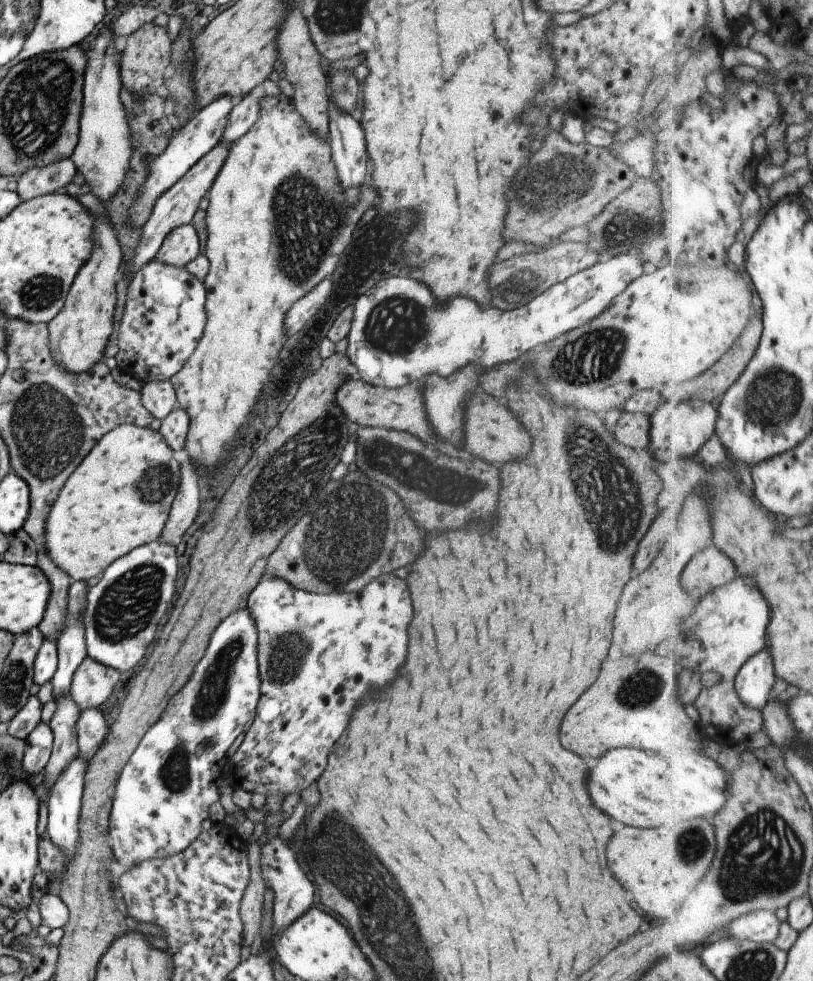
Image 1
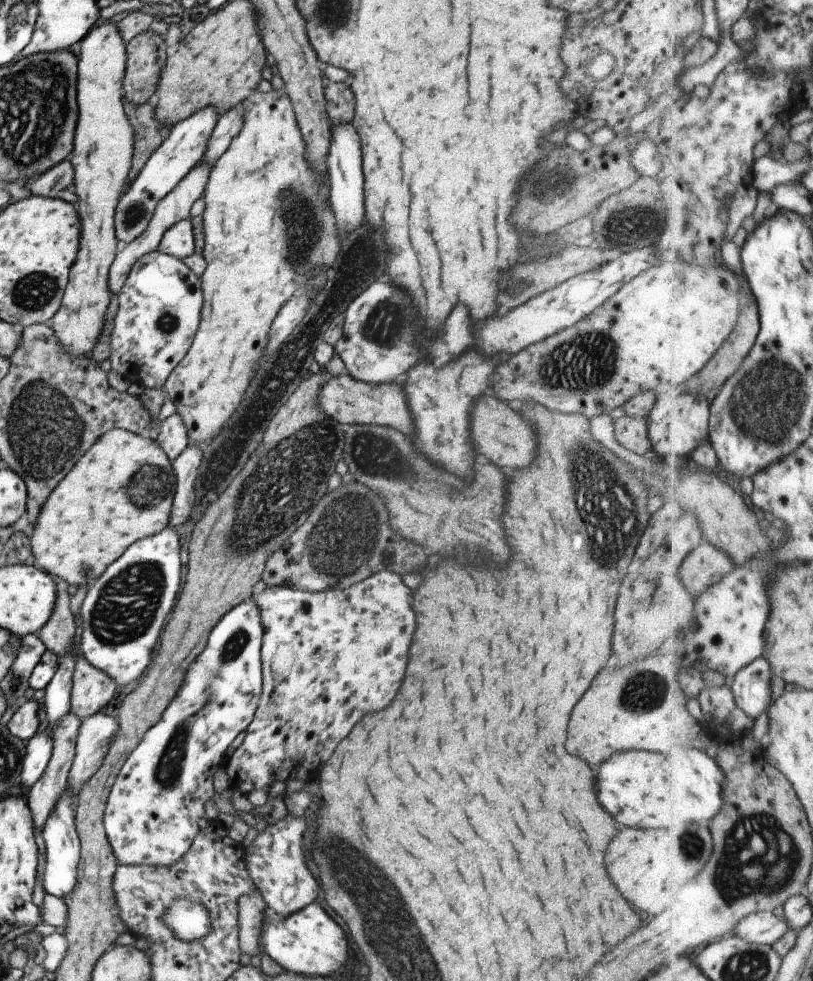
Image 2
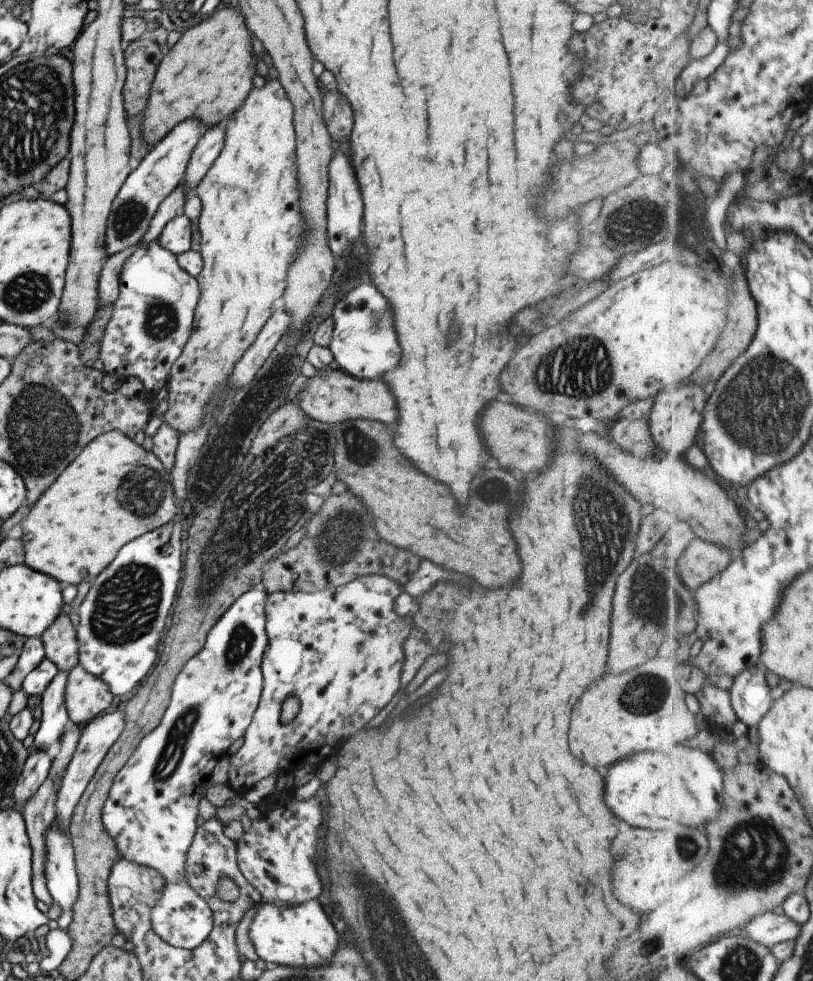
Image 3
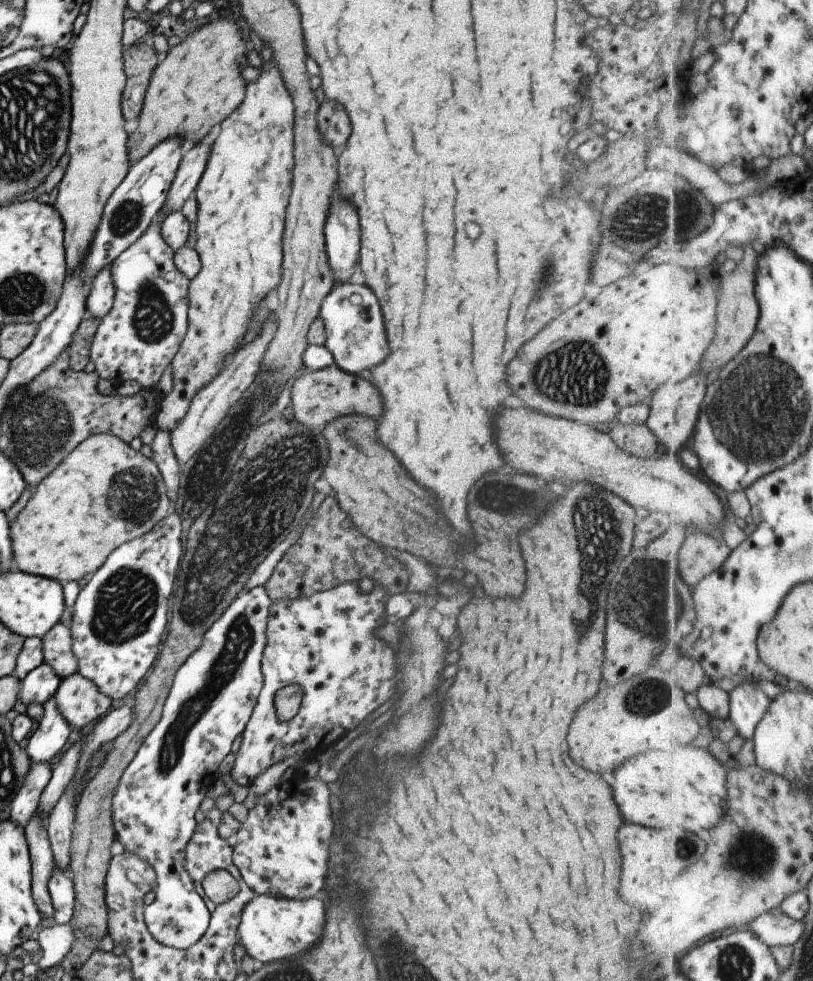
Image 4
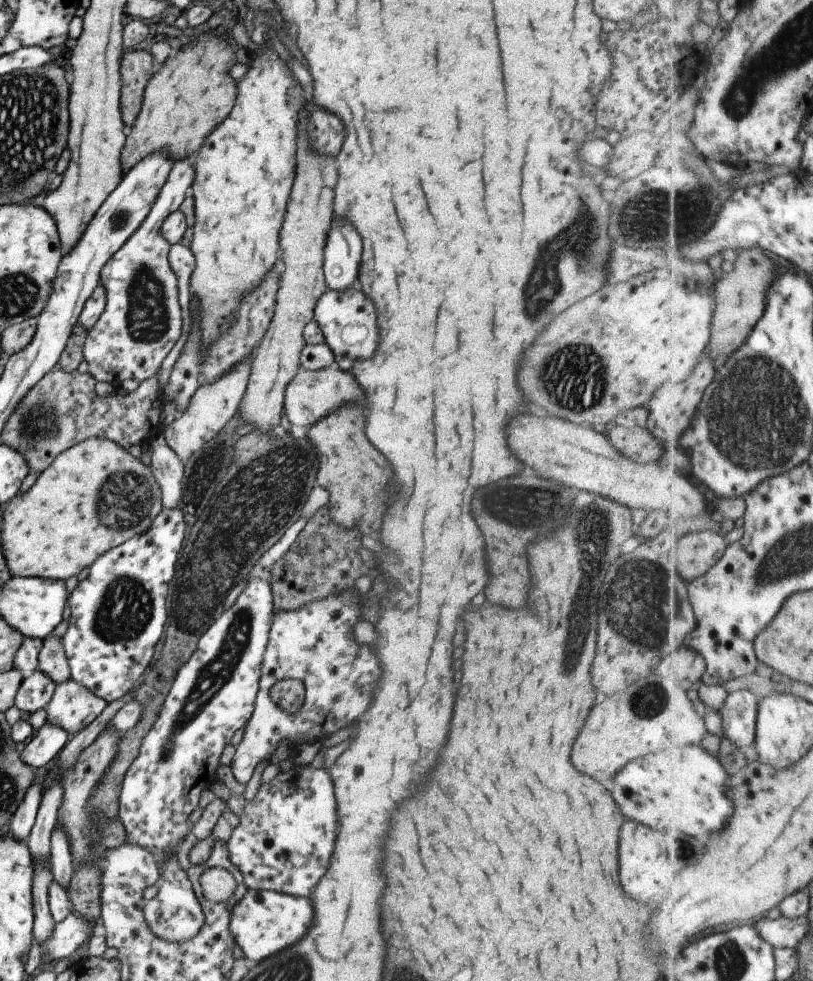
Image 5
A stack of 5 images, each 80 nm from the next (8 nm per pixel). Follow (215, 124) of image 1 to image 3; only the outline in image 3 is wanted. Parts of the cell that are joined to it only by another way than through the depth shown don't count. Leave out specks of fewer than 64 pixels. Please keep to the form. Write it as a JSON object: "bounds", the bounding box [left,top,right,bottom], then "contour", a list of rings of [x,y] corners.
{"bounds":[107,117,207,258],"contour":[[[196,117],[183,120],[160,142],[154,144],[136,170],[128,175],[121,191],[113,200],[107,220],[107,253],[109,258],[113,254],[122,252],[142,241],[143,234],[148,230],[152,217],[156,214],[162,200],[184,180],[191,152],[207,130],[207,126]]]}

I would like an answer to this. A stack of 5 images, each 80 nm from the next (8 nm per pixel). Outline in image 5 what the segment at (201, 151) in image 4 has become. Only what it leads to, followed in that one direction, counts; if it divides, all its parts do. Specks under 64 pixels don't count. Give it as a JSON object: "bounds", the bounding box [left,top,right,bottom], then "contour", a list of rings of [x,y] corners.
{"bounds":[83,158,195,388],"contour":[[[194,158],[178,159],[172,167],[168,180],[163,184],[160,194],[150,209],[144,222],[126,241],[110,260],[105,262],[101,270],[99,282],[107,292],[106,306],[100,318],[87,332],[83,357],[89,364],[89,373],[97,380],[114,384],[117,388],[124,380],[143,380],[158,374],[162,362],[174,348],[174,344],[182,336],[182,308],[178,299],[178,280],[169,263],[171,244],[162,236],[161,226],[164,219],[180,208],[186,198],[186,190],[192,186],[195,179]]]}

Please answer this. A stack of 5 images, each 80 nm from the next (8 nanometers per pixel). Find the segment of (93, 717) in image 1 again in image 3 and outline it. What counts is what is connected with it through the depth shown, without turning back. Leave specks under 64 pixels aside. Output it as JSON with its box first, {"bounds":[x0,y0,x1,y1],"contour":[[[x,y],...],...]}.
{"bounds":[54,710,124,833],"contour":[[[116,710],[114,713],[102,713],[101,715],[95,716],[94,719],[89,720],[80,727],[81,733],[79,734],[79,741],[77,742],[73,757],[63,776],[63,781],[61,782],[61,787],[57,794],[54,821],[57,822],[57,827],[61,831],[69,833],[69,824],[71,823],[71,816],[73,815],[75,806],[78,804],[86,785],[92,780],[94,774],[96,774],[106,753],[110,750],[114,742],[118,740],[124,727],[124,714],[123,711],[119,710]]]}

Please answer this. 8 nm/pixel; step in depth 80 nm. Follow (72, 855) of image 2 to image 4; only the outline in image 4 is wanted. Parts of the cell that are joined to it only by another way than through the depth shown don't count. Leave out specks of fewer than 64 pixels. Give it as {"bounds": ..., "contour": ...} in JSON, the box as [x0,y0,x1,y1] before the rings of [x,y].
{"bounds":[47,865,75,925],"contour":[[[54,865],[47,887],[54,907],[52,919],[55,920],[56,925],[69,924],[75,907],[75,890],[71,869]]]}

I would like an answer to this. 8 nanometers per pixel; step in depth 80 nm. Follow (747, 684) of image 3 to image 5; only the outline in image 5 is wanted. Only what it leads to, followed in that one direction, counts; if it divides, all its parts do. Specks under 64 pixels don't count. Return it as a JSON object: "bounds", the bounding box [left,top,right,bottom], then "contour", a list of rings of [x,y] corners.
{"bounds":[720,689,760,750],"contour":[[[747,689],[731,692],[725,707],[720,711],[726,736],[742,750],[756,742],[760,711],[760,698]]]}

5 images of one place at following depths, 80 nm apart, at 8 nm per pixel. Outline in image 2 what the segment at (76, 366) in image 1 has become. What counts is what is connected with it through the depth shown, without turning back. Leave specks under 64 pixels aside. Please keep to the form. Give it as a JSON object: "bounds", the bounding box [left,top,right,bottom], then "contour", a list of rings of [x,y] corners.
{"bounds":[48,23,135,359],"contour":[[[114,23],[91,28],[81,41],[82,46],[80,46],[78,56],[80,118],[78,118],[76,138],[74,138],[74,150],[70,156],[70,162],[75,170],[72,189],[79,198],[75,206],[81,218],[81,247],[72,265],[60,308],[48,321],[60,346],[74,359],[90,358],[93,348],[99,341],[103,326],[106,325],[105,316],[110,304],[109,300],[113,296],[108,284],[109,268],[121,247],[115,233],[115,208],[125,190],[135,149],[134,133],[124,106],[123,78],[127,58],[119,28]]]}

